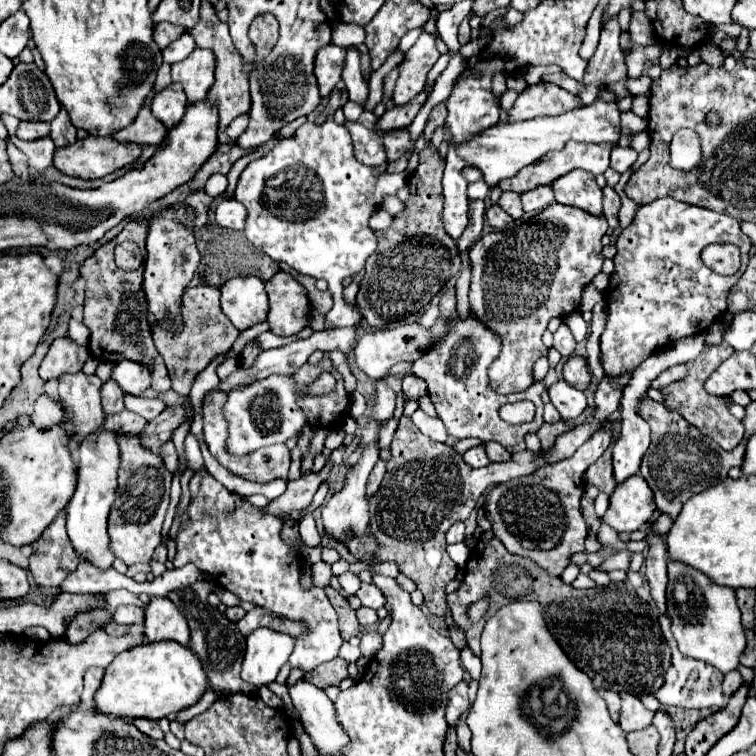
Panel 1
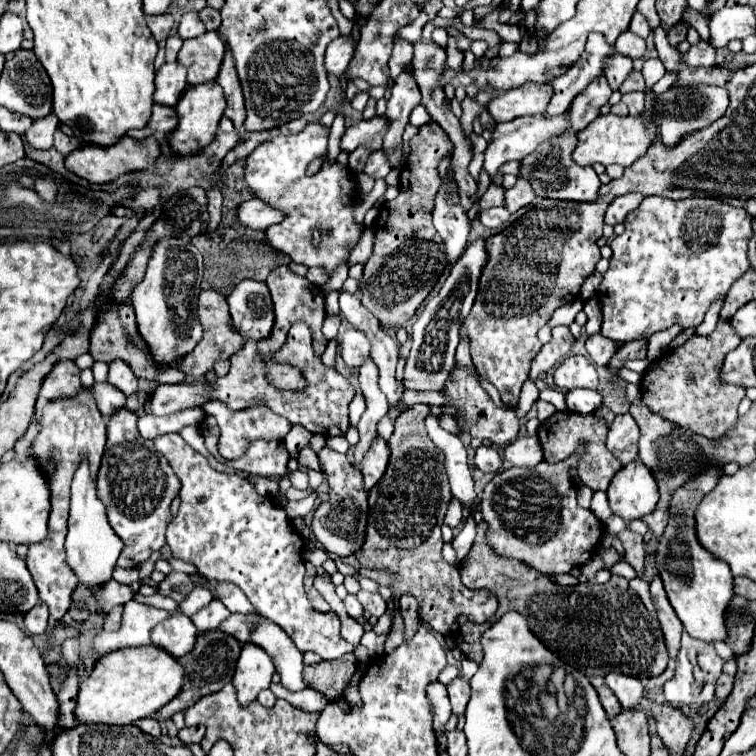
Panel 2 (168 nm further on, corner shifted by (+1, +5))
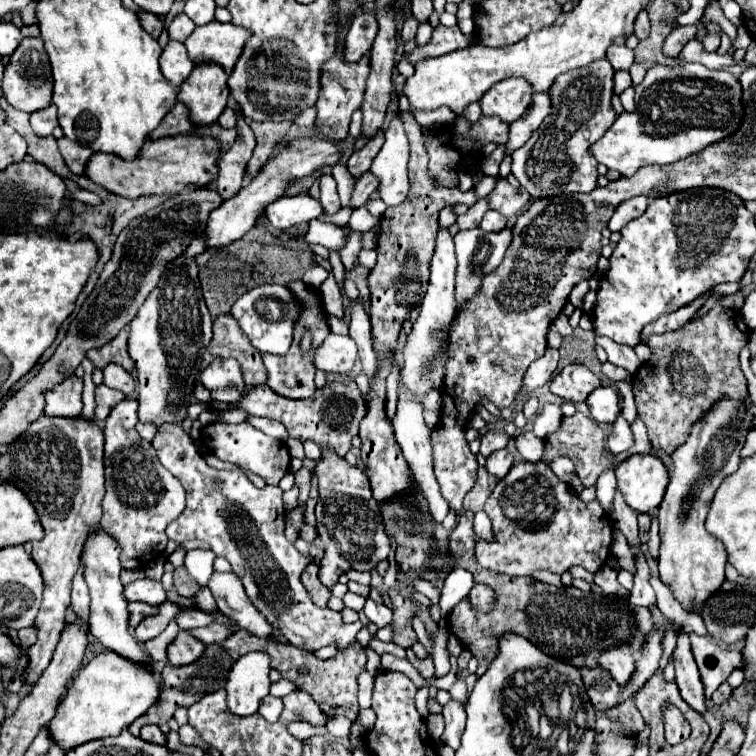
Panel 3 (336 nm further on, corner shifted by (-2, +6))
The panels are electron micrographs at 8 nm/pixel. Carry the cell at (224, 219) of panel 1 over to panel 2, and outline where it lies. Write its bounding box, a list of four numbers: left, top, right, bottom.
[237,199,285,231]

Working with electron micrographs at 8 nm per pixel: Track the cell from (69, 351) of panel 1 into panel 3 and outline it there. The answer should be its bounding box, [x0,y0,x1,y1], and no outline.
[46,374,82,416]

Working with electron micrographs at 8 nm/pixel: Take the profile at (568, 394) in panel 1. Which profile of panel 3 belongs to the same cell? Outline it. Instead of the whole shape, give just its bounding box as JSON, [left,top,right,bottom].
[586,386,620,424]

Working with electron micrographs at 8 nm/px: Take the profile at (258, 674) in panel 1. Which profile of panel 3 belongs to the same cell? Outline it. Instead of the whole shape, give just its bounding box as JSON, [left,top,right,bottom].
[226,652,270,716]

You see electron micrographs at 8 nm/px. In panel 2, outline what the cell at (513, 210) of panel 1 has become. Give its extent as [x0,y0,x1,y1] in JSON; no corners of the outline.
[477,185,505,211]

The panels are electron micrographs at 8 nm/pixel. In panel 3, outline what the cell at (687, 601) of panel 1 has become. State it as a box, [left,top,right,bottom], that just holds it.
[658,400,754,614]

